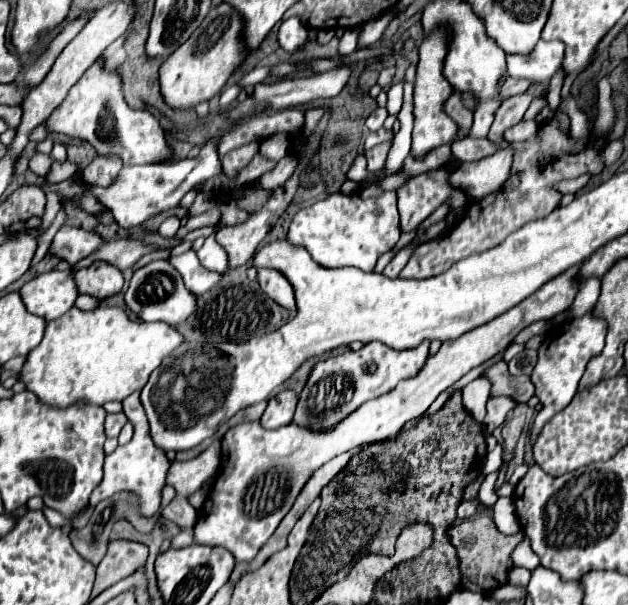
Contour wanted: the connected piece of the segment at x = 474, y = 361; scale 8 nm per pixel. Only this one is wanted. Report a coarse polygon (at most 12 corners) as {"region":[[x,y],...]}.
{"region":[[579,266],[317,434],[243,422],[195,544],[251,562],[313,470],[393,438],[525,326],[573,304]]}

